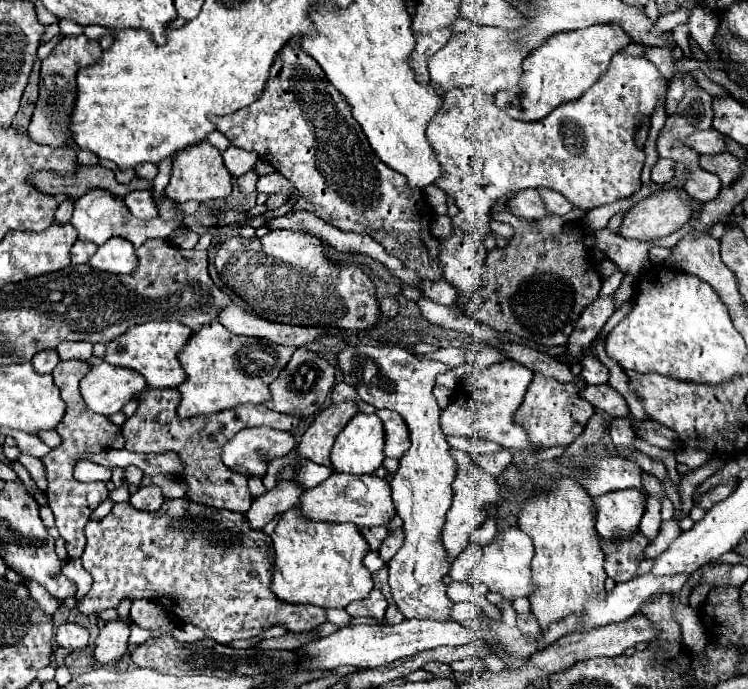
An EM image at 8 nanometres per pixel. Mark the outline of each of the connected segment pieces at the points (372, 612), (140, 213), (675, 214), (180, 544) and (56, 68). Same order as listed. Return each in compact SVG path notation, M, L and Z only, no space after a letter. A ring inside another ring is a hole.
M374 589L368 599L364 599L364 601L354 601L352 605L348 605L348 607L346 607L346 613L348 613L350 617L382 619L384 613L386 613L386 607L388 607L388 603L386 603L384 595L382 595L378 589Z
M132 191L124 195L124 205L130 209L130 213L138 219L154 219L158 217L158 209L154 205L150 191Z
M664 187L658 193L652 193L650 197L638 201L632 205L632 209L624 215L624 221L620 225L620 235L626 239L638 239L638 241L656 241L660 237L666 237L674 231L678 231L692 215L690 205L680 193L680 187Z
M168 499L168 501L164 501L162 509L156 511L156 513L138 511L130 503L116 503L112 507L112 511L104 519L100 519L100 521L88 521L88 525L86 525L86 539L88 539L88 543L86 543L86 549L84 549L84 555L82 555L82 565L92 575L94 583L92 583L92 589L88 591L88 595L78 603L78 609L84 615L96 615L100 609L116 609L120 601L126 599L126 597L130 597L130 599L152 599L152 601L160 603L162 607L166 607L170 613L174 613L180 623L192 623L192 625L204 629L206 635L210 639L218 641L218 643L228 643L232 639L252 639L252 637L260 635L262 631L266 631L268 627L274 627L274 625L286 625L286 629L288 631L294 631L294 633L312 631L312 629L316 629L318 625L322 625L326 621L326 613L320 607L312 607L312 605L290 605L290 603L278 601L272 595L272 591L270 591L272 565L274 565L272 541L270 541L270 537L264 531L260 533L260 531L250 529L248 521L240 513L232 513L232 511L226 511L226 509L220 511L220 509L196 505L196 503L188 501L188 499Z
M76 35L76 37L64 37L54 47L54 51L42 61L40 97L38 97L32 121L28 125L28 133L36 143L50 145L50 147L66 147L66 141L72 139L68 129L68 119L76 101L76 73L78 69L96 63L100 55L102 55L102 49L98 41L92 41L86 35Z

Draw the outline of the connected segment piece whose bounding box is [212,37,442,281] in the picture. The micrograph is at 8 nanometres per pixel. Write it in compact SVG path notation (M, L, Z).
M294 37L292 41L288 41L288 45L284 45L284 49L280 49L276 61L272 63L268 85L264 87L264 93L258 101L236 113L212 117L212 123L220 133L228 137L230 145L242 147L246 151L256 151L262 161L270 163L278 173L292 181L292 185L300 193L294 209L308 209L340 231L356 231L374 237L390 255L400 257L408 269L414 269L420 279L436 281L442 277L442 269L438 265L440 241L430 237L432 211L428 209L422 191L408 187L404 175L386 167L374 155L370 143L366 141L366 135L352 117L352 109L346 103L344 95L326 79L318 61L314 61L300 49L300 39Z

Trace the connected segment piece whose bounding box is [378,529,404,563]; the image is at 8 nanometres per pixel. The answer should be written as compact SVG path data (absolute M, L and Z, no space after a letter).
M396 529L396 531L390 531L388 533L388 537L382 541L382 545L380 545L380 557L382 557L382 561L384 563L388 563L396 553L398 553L398 549L402 547L402 543L404 543L404 531L402 529Z

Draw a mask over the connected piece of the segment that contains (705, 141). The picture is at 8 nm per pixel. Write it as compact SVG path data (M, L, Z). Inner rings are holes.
M714 129L696 131L696 133L692 133L690 137L686 137L684 143L690 145L692 149L696 149L700 155L704 155L704 153L714 155L714 153L720 153L720 151L722 151L722 153L728 151L724 137L722 137L720 133L716 133Z

